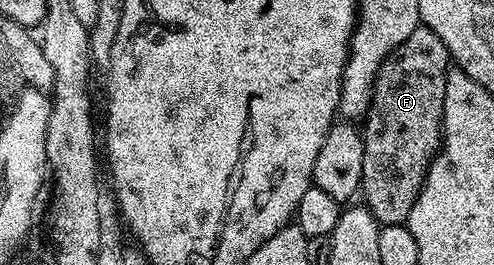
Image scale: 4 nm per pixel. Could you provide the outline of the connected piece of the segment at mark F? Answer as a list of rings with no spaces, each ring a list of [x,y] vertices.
[[[418,27],[383,59],[375,75],[371,106],[362,125],[365,162],[361,196],[380,226],[406,224],[431,162],[443,143],[443,107],[449,57],[433,30]]]

